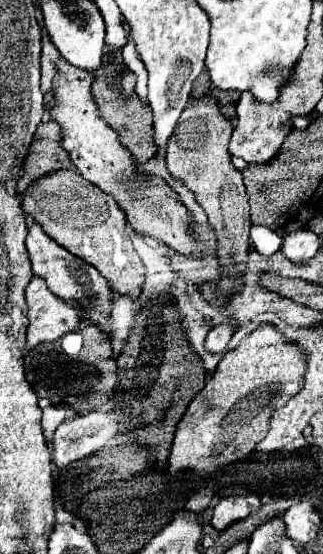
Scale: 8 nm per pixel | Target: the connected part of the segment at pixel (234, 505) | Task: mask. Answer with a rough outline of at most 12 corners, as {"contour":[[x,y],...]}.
{"contour":[[229,495],[215,505],[211,525],[225,529],[261,505],[257,495]]}

